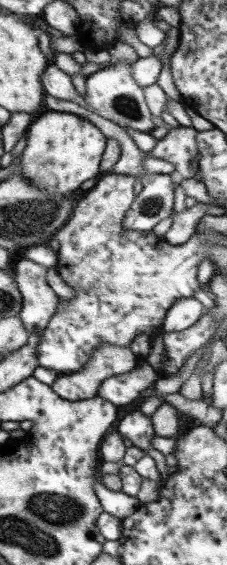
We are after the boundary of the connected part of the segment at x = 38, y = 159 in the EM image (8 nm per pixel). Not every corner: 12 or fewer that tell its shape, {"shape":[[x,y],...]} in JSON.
{"shape":[[44,110],[26,131],[21,177],[66,195],[99,178],[105,135]]}

